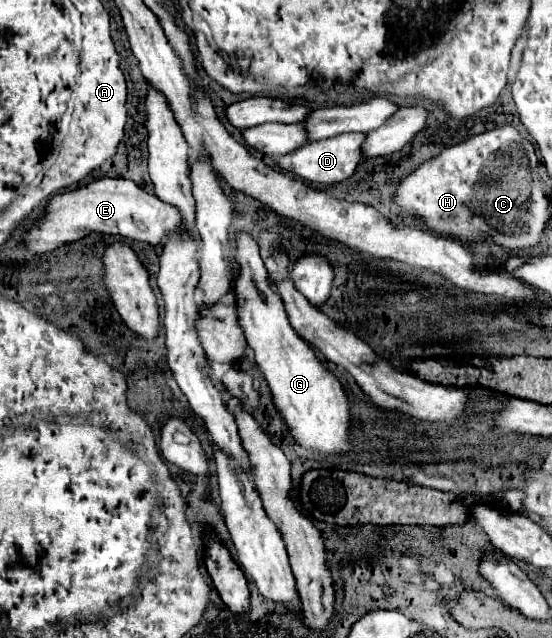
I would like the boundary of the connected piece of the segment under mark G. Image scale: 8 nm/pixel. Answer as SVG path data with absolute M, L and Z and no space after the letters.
M247 232L235 234L235 264L237 276L233 280L233 292L237 298L237 316L243 328L247 346L255 354L255 362L265 374L265 380L273 392L273 402L283 414L295 440L323 454L351 452L347 440L349 428L349 402L339 380L315 358L309 344L289 326L283 300L273 290L265 266L259 256L259 246Z

